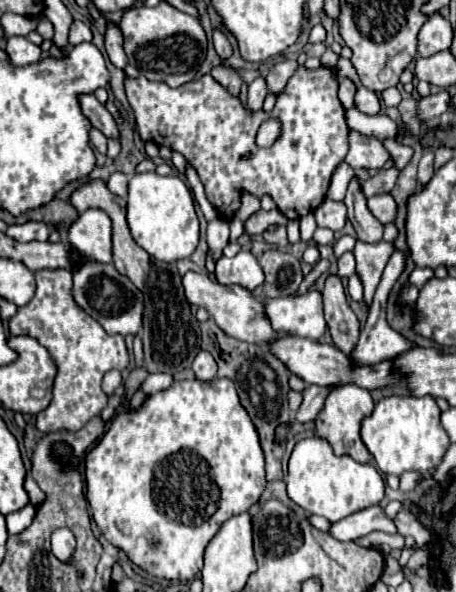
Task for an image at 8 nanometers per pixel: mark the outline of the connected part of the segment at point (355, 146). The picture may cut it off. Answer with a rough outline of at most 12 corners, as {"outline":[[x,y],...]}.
{"outline":[[349,134],[351,168],[379,170],[389,152],[377,138]]}

